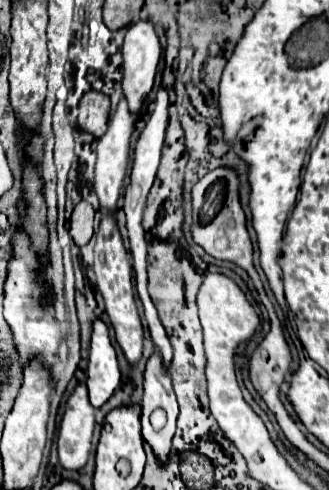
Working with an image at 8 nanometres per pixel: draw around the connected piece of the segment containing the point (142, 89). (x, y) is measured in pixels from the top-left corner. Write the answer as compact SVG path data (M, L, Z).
M150 19L128 25L128 31L126 31L126 37L124 37L124 47L122 47L122 57L124 57L124 79L122 79L124 97L126 97L132 113L140 113L148 93L152 91L154 77L156 77L156 71L158 71L158 63L160 63L160 57L162 57L162 45L160 45L156 27Z

